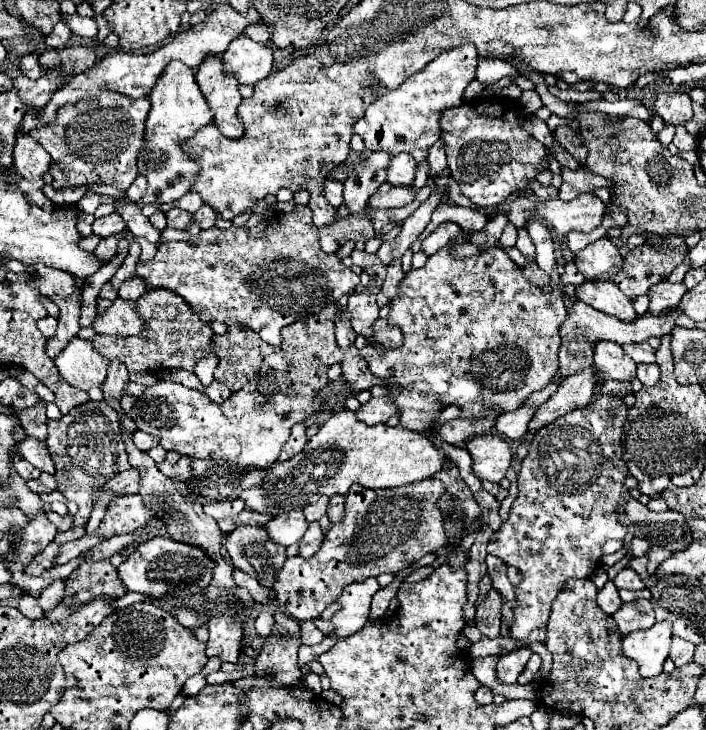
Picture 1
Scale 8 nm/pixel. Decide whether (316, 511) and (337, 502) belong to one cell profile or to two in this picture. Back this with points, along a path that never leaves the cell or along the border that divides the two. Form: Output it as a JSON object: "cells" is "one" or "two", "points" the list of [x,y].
{"cells":"two","points":[[330,498],[330,504],[328,505],[327,514],[329,520],[331,521],[331,524]]}

